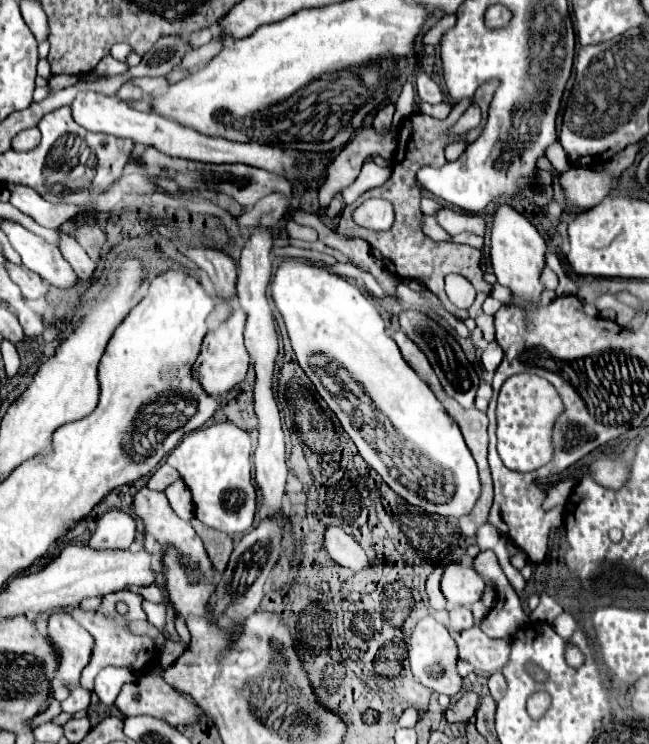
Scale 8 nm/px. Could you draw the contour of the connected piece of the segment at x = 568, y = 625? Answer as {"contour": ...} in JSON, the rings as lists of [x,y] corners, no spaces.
{"contour":[[[563,612],[563,614],[553,622],[553,626],[555,626],[557,634],[561,634],[563,638],[569,638],[569,636],[571,636],[571,632],[577,628],[577,622],[573,620],[573,616],[571,616],[571,614]]]}

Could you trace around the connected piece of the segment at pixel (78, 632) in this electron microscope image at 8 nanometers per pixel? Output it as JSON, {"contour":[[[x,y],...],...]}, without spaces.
{"contour":[[[57,612],[49,616],[49,642],[55,646],[59,666],[55,678],[69,690],[79,688],[79,678],[93,650],[91,634],[77,624],[71,614]]]}

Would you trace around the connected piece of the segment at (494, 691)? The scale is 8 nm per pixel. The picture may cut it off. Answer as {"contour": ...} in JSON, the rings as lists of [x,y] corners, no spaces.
{"contour":[[[495,672],[495,674],[491,674],[491,676],[489,676],[489,682],[487,682],[487,686],[489,686],[489,692],[491,692],[493,700],[495,700],[495,702],[499,702],[499,700],[503,698],[505,690],[507,690],[505,676],[503,676],[501,672]]]}

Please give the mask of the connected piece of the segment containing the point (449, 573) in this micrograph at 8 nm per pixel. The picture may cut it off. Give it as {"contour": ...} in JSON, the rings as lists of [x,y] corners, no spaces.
{"contour":[[[451,564],[445,568],[443,580],[441,580],[441,592],[451,604],[469,606],[481,600],[485,582],[483,578],[473,570],[473,566],[465,564]]]}

